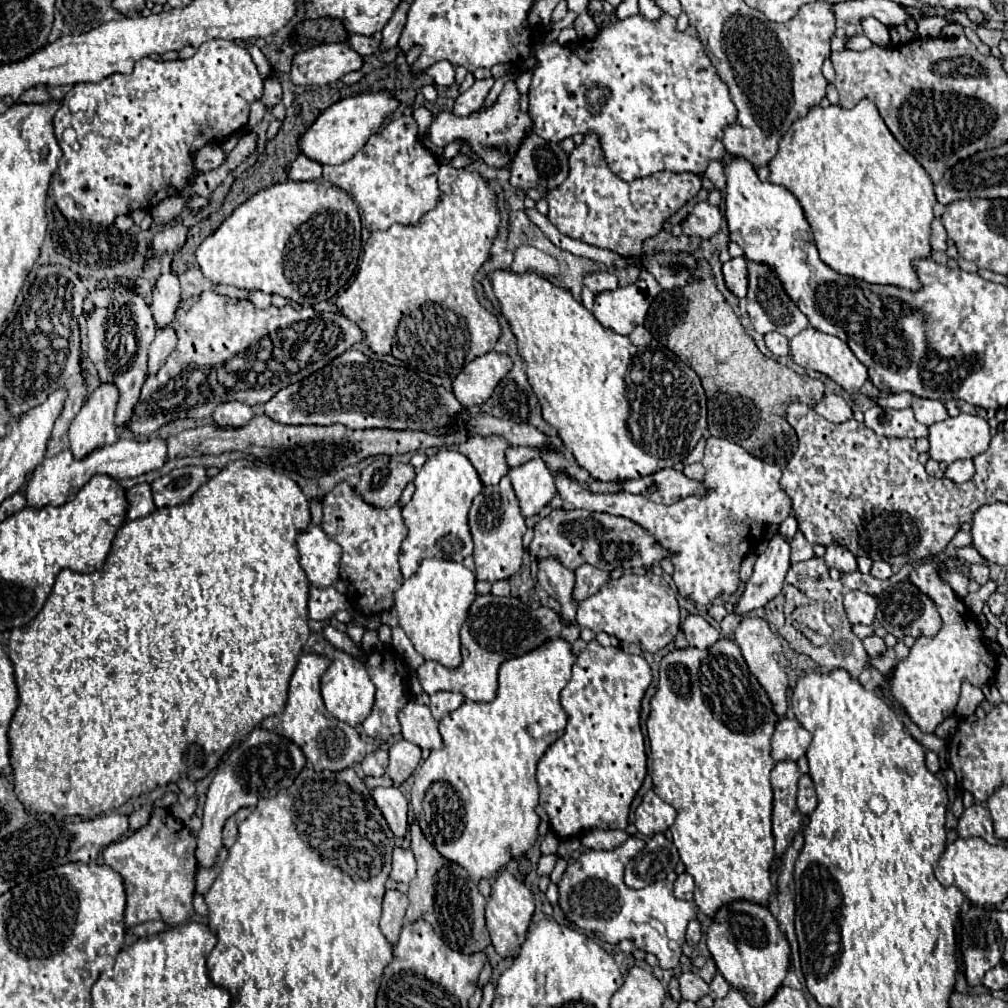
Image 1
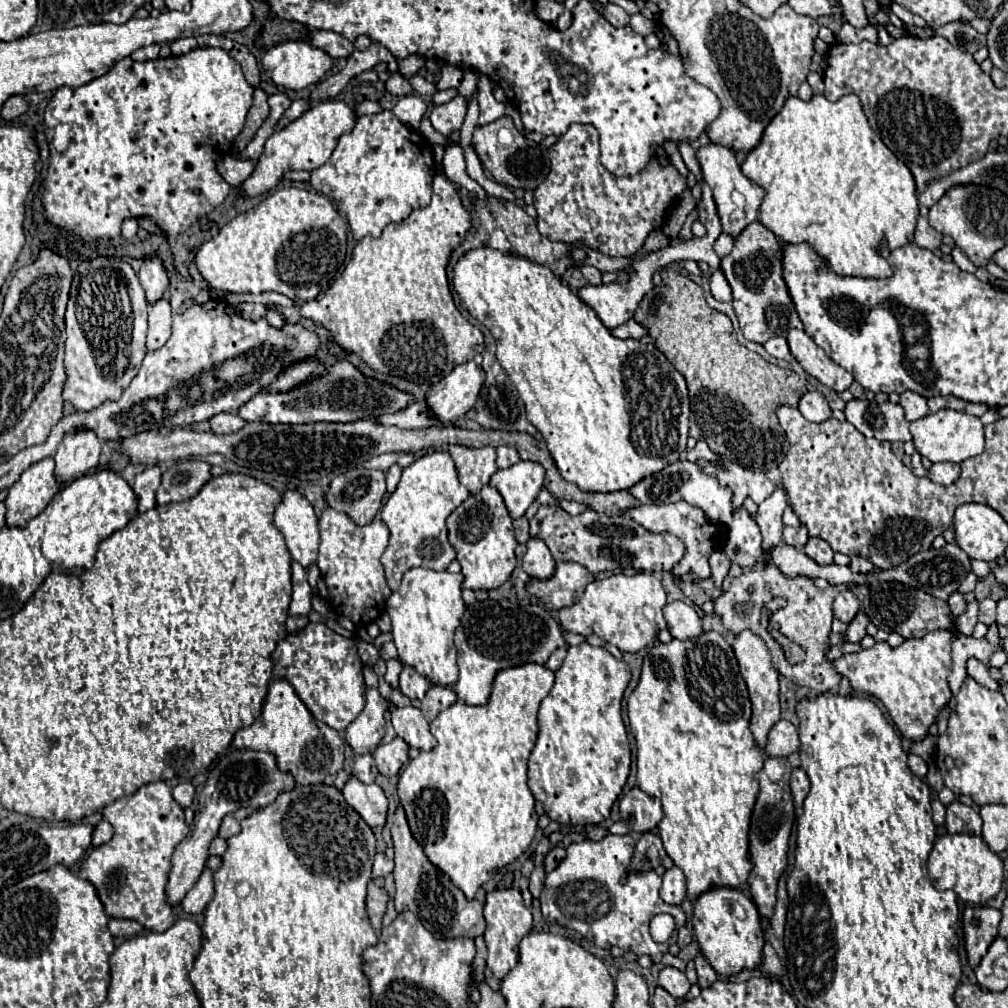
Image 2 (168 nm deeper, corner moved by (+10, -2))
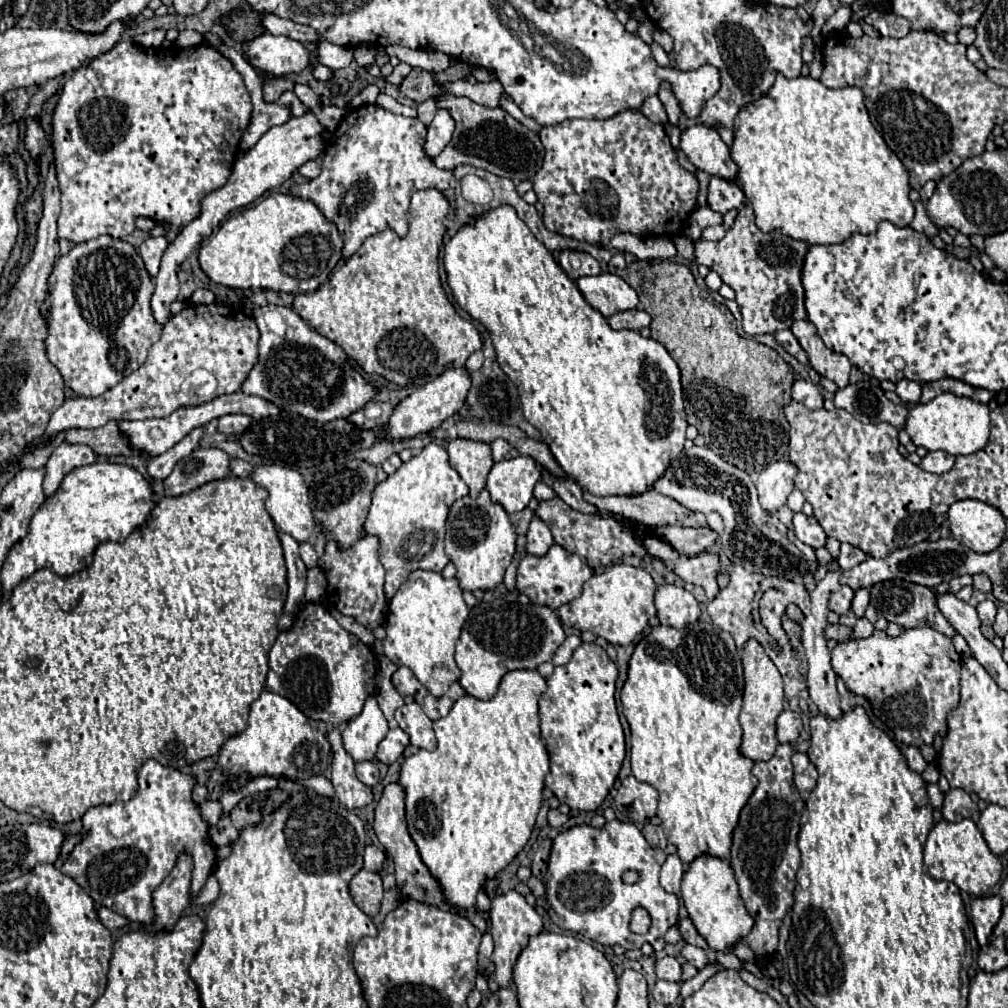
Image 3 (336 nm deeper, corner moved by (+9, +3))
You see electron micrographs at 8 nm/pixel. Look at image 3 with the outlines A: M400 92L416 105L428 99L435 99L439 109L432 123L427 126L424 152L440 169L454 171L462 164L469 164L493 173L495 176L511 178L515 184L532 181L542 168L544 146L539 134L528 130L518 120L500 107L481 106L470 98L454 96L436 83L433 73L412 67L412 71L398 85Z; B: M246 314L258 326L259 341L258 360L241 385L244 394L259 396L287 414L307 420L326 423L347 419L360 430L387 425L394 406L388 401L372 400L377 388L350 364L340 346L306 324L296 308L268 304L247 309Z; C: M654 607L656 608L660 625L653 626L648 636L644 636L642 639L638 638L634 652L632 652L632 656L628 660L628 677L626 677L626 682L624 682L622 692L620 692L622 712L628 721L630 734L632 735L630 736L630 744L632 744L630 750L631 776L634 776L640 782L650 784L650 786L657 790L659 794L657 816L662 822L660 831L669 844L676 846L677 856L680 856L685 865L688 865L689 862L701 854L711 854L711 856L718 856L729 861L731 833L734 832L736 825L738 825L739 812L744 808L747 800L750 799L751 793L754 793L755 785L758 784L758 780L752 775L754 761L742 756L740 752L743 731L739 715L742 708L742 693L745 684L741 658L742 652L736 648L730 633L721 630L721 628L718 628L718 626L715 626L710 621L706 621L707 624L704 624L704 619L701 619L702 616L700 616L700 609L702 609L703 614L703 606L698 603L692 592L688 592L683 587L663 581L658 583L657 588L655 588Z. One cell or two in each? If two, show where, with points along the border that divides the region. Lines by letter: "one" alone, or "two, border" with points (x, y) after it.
A: two, border (439, 109), (443, 108), (449, 113), (454, 121), (454, 129), (450, 140), (432, 160)
B: two, border (371, 400), (354, 411), (347, 419)
C: two, border (701, 619), (680, 628), (671, 627), (666, 624), (660, 625)

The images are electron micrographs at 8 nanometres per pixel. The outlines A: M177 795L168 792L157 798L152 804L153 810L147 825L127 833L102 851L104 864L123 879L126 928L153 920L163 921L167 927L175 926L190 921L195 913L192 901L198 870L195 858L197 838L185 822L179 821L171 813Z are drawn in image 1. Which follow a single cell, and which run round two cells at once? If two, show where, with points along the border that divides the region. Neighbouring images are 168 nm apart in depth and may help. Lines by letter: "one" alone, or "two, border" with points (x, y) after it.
A: one

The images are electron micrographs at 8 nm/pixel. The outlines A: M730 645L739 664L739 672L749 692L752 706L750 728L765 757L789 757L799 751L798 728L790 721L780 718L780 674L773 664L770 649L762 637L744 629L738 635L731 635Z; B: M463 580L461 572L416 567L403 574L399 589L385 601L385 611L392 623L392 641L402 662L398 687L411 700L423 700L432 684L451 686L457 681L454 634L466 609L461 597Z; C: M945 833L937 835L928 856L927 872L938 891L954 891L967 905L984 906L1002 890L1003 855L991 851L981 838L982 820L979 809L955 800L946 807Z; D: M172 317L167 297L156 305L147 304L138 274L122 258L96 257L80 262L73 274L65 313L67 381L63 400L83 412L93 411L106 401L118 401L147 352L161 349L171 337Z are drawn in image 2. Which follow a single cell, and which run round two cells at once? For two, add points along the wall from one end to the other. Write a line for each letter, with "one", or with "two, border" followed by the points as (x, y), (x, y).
A: two, border (780, 718), (768, 731), (764, 747), (761, 749)
B: two, border (402, 664), (410, 664), (432, 683)
C: two, border (945, 833), (957, 834), (963, 832), (980, 836)
D: two, border (149, 306), (145, 336), (145, 348), (147, 351)

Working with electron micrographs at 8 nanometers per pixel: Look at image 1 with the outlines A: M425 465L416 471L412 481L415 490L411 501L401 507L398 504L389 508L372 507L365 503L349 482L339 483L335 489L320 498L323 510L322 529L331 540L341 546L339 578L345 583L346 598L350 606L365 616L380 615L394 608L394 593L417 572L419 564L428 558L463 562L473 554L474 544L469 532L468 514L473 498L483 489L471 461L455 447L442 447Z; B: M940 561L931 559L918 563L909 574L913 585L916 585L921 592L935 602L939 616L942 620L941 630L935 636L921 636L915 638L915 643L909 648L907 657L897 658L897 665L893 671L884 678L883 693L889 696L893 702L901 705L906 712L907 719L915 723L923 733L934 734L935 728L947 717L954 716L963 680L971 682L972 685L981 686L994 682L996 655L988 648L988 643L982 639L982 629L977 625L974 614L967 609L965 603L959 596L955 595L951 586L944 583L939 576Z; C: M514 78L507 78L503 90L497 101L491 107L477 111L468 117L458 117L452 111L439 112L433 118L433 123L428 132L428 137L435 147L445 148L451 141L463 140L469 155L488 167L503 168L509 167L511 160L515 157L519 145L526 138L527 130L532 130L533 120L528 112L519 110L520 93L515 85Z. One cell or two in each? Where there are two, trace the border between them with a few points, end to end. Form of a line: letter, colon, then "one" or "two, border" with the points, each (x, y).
A: two, border (402, 507), (400, 514), (407, 531), (400, 543), (397, 560), (401, 576), (404, 579)
B: one
C: one

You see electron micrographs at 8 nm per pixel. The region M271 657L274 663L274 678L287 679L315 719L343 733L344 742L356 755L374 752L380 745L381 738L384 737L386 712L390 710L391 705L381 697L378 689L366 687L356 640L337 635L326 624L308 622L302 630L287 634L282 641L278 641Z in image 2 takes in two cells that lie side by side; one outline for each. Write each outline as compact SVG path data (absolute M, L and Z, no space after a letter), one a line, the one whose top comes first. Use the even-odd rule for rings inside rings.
M308 622L302 630L278 641L273 658L274 678L285 678L318 721L344 733L365 706L366 684L356 640L341 637L323 623Z
M366 688L365 706L343 733L344 742L356 755L372 753L380 745L386 728L386 712L390 708L390 702L381 697L378 689Z

